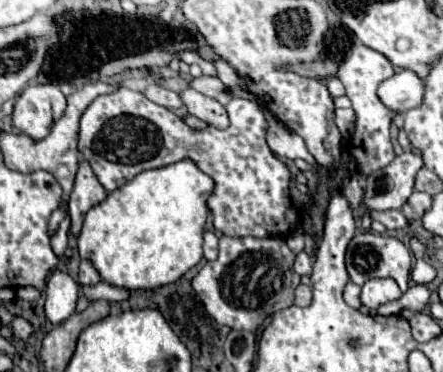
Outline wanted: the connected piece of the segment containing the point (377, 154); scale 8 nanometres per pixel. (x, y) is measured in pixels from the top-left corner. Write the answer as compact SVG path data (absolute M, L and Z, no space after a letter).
M355 43L351 47L349 55L337 69L337 77L345 85L347 97L351 99L351 105L355 111L355 131L351 135L351 143L357 149L353 153L353 159L357 163L361 177L367 177L369 173L373 173L377 169L383 169L385 165L389 165L395 159L395 151L393 151L391 135L389 135L393 113L387 107L383 107L383 103L379 103L379 97L377 97L379 83L385 81L387 77L391 77L393 73L395 73L395 69L391 67L391 63L387 63L387 59L383 55L379 55L377 51L361 45L361 43Z

